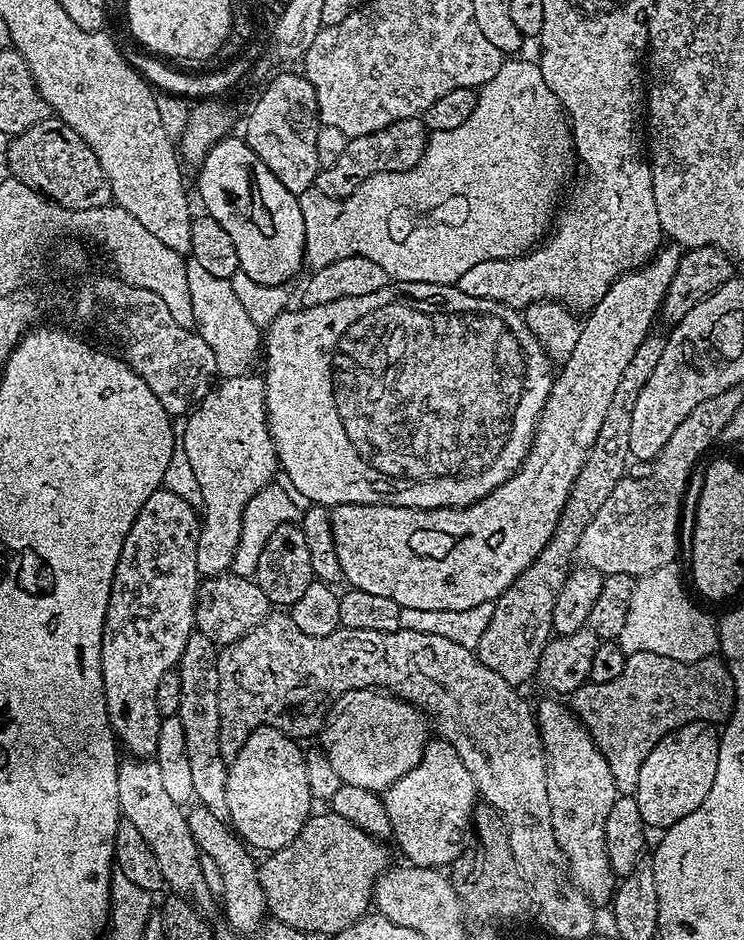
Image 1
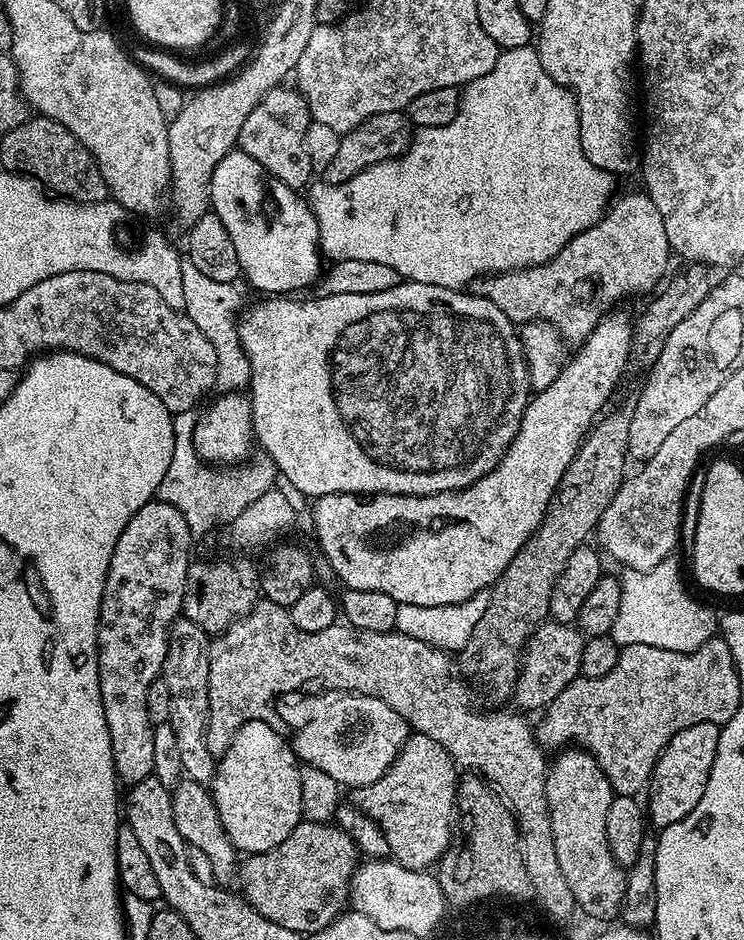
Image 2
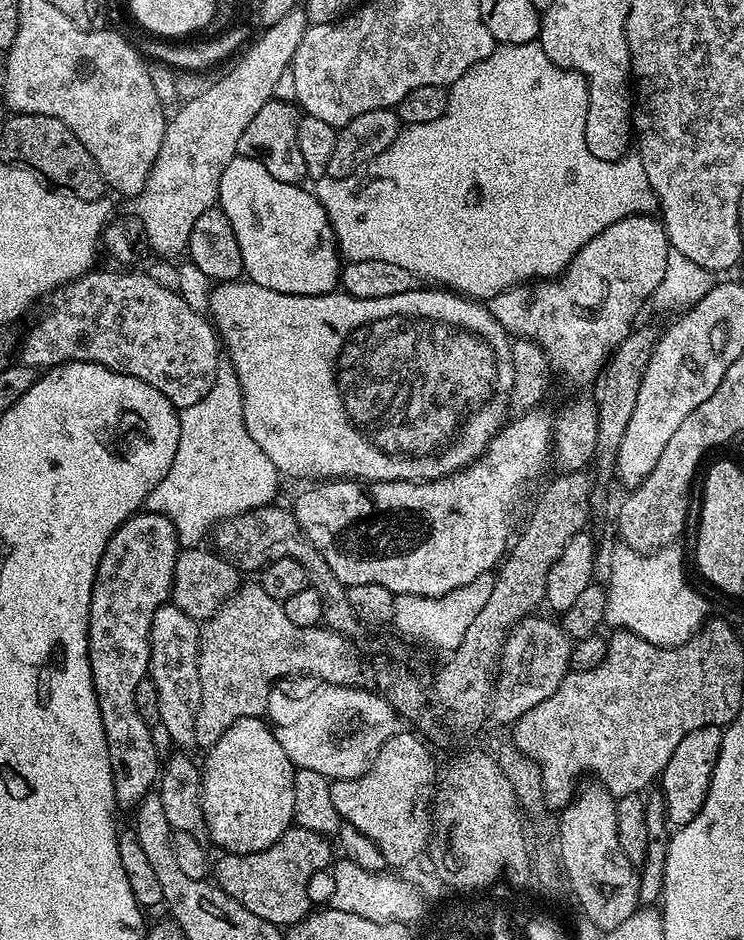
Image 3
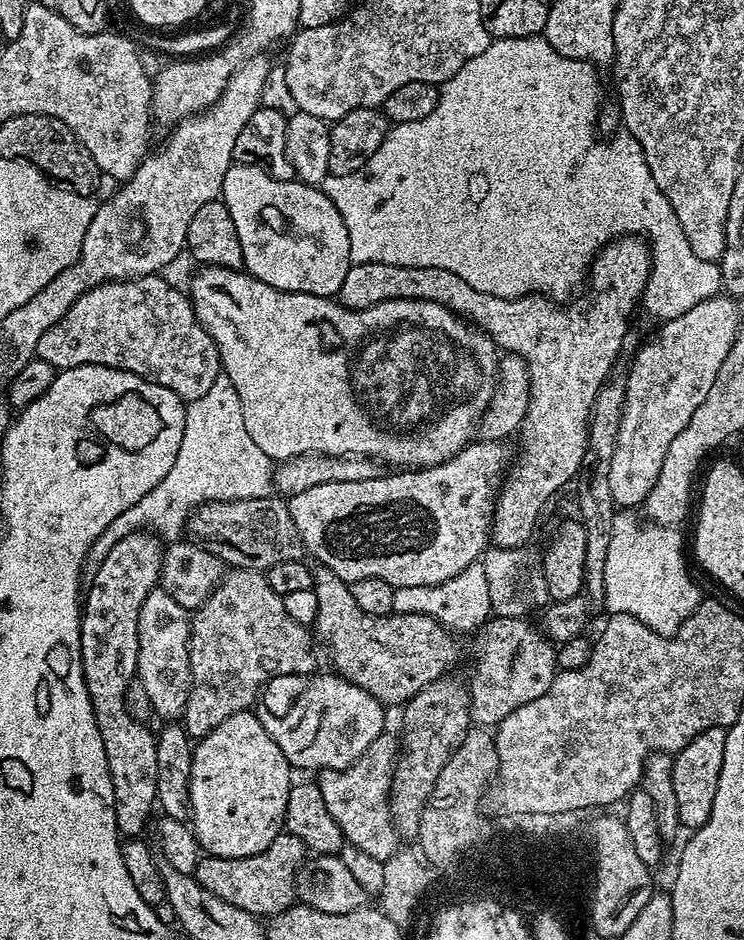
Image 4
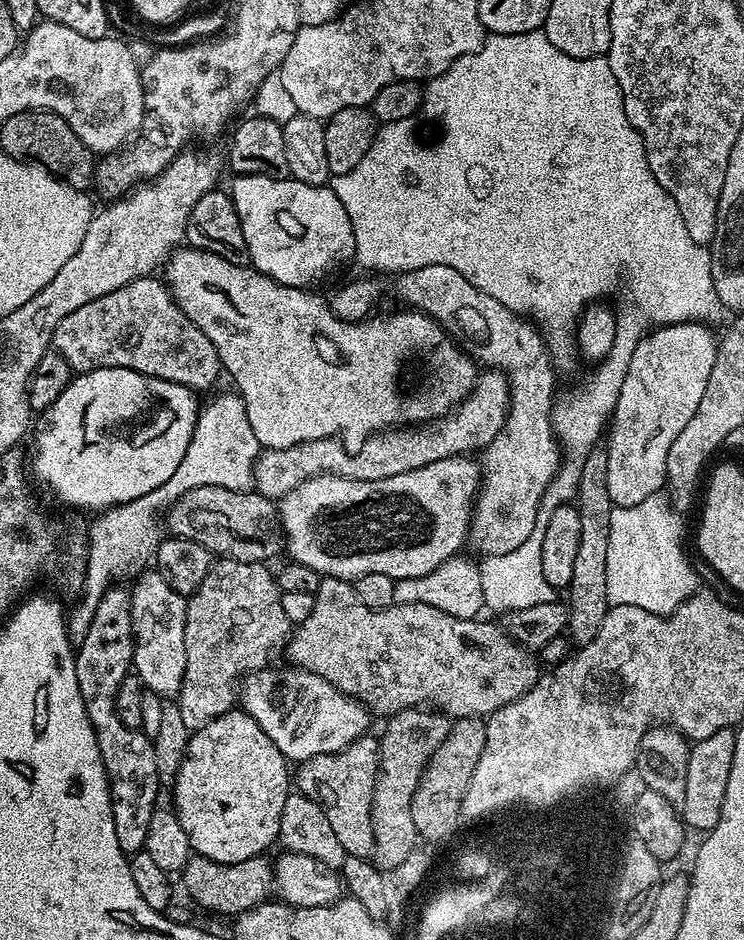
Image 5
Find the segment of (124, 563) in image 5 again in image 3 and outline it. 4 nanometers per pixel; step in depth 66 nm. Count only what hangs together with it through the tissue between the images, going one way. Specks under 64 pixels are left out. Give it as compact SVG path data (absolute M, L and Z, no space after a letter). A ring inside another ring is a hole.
M227 358L218 360L214 386L210 386L206 398L179 409L178 415L180 429L174 462L170 462L166 478L150 490L146 508L172 519L183 543L196 546L221 520L273 503L280 492L282 474L246 430L238 374Z

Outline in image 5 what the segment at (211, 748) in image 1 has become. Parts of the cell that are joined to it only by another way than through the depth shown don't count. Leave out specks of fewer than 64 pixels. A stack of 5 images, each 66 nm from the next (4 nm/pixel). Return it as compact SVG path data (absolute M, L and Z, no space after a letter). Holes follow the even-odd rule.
M145 570L135 577L136 586L131 587L132 594L132 666L135 675L144 683L145 689L161 698L172 698L182 686L182 678L186 674L186 610L188 601L159 570Z

